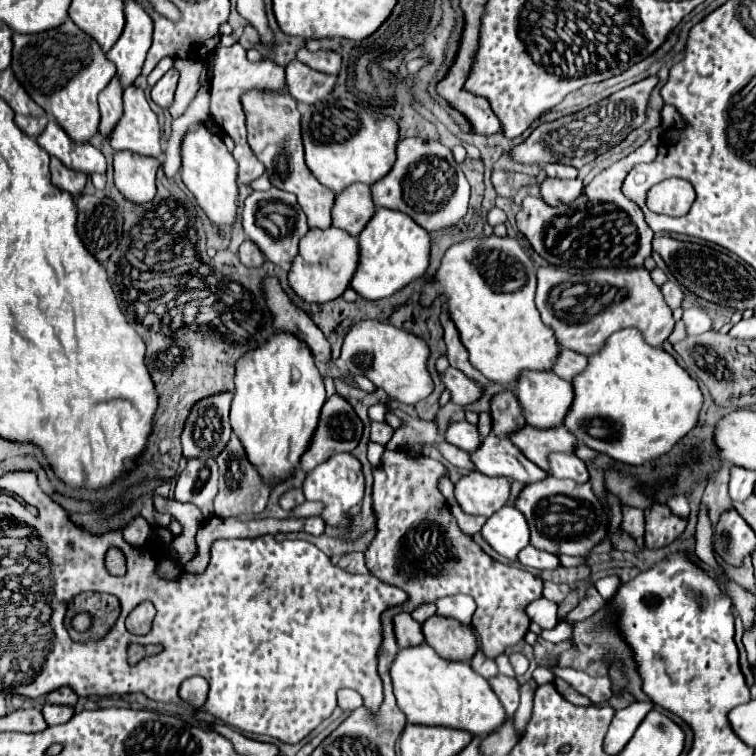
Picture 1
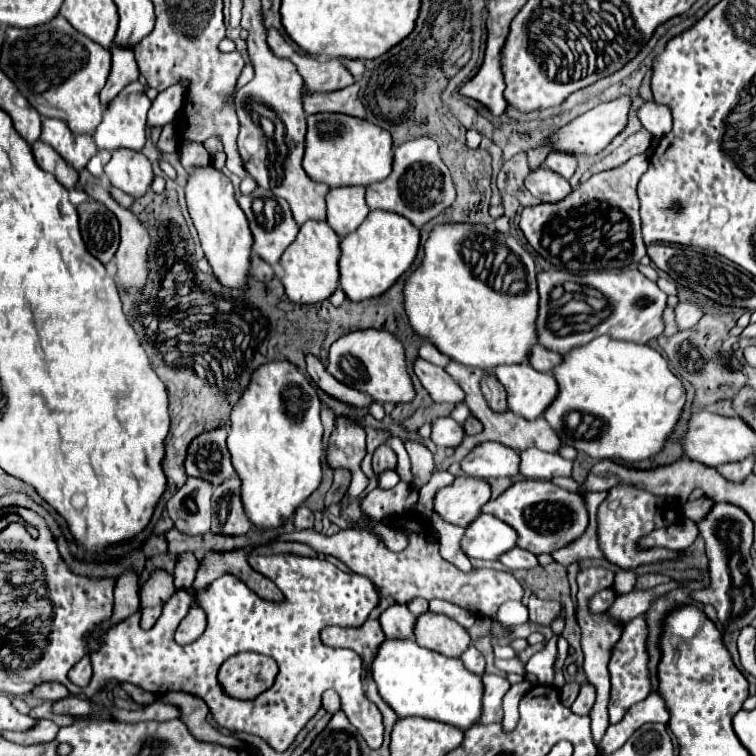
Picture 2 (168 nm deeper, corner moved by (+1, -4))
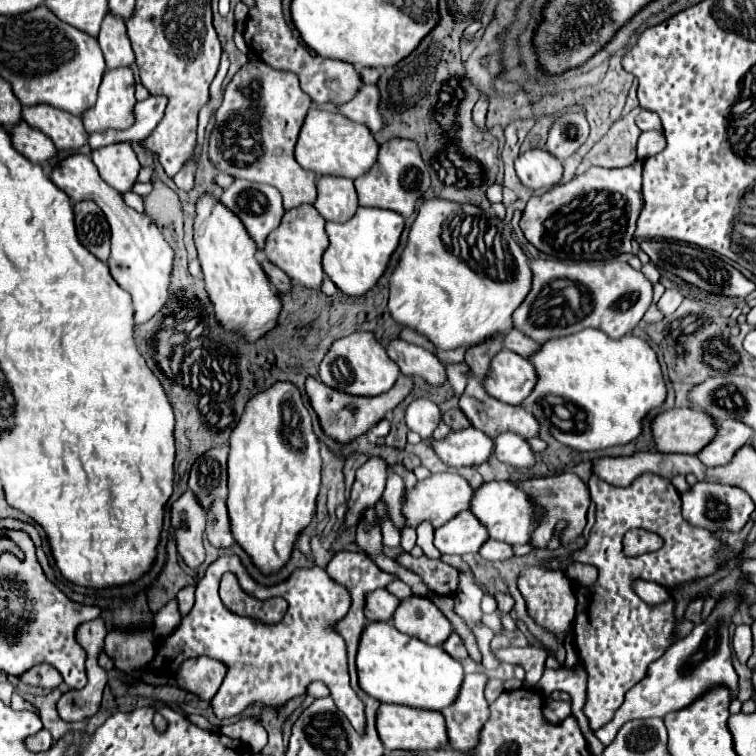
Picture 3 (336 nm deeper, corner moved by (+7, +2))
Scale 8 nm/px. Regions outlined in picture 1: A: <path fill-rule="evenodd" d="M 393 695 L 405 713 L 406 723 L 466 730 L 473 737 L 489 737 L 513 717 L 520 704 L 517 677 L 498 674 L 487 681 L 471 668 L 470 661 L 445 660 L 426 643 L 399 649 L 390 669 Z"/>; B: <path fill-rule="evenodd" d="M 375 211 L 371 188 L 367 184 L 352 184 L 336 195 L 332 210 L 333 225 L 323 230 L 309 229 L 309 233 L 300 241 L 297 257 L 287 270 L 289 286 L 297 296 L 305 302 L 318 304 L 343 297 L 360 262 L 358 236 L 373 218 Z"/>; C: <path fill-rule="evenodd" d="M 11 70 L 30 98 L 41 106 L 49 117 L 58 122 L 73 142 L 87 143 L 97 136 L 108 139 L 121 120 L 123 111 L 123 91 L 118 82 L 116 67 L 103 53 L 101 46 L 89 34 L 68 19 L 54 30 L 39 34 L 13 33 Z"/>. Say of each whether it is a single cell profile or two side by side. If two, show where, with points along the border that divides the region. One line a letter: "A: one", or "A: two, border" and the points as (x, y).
A: two, border (488, 681), (498, 699), (508, 716)
B: two, border (332, 226), (344, 229), (357, 237)
C: two, border (116, 74), (97, 97), (99, 108), (98, 135)

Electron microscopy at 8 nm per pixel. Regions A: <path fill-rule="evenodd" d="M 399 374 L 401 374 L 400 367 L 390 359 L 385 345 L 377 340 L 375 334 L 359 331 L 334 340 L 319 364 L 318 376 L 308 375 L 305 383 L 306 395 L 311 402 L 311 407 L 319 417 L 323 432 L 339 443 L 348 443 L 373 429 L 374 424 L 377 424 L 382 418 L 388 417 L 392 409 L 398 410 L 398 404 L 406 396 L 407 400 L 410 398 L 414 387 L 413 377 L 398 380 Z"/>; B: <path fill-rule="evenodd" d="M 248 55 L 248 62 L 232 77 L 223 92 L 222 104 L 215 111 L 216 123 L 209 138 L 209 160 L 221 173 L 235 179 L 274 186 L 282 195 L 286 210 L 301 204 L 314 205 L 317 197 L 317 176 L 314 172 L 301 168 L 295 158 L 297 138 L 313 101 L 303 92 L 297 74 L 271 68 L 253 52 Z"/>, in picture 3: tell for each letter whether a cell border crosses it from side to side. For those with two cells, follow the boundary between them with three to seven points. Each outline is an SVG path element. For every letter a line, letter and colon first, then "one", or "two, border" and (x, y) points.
A: two, border (316, 377), (336, 390), (370, 396), (382, 393), (398, 380)
B: one

